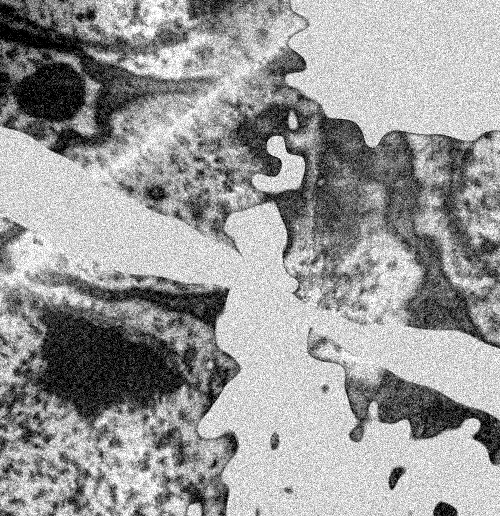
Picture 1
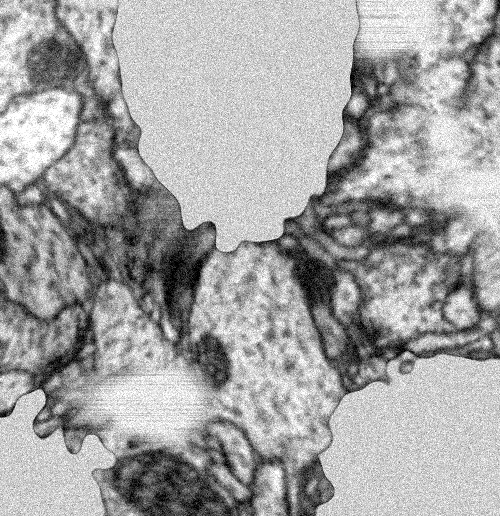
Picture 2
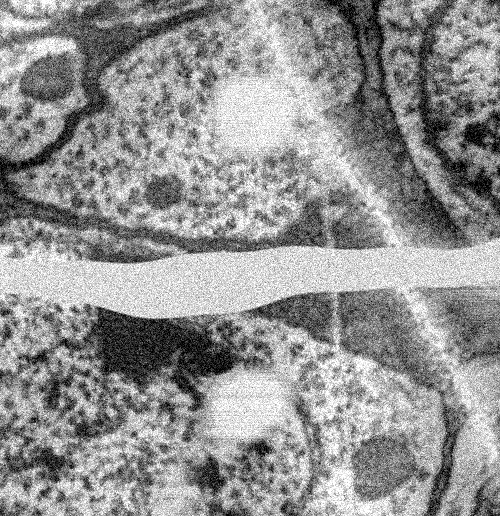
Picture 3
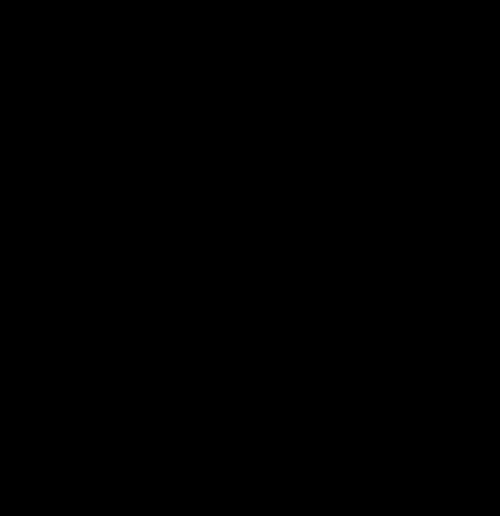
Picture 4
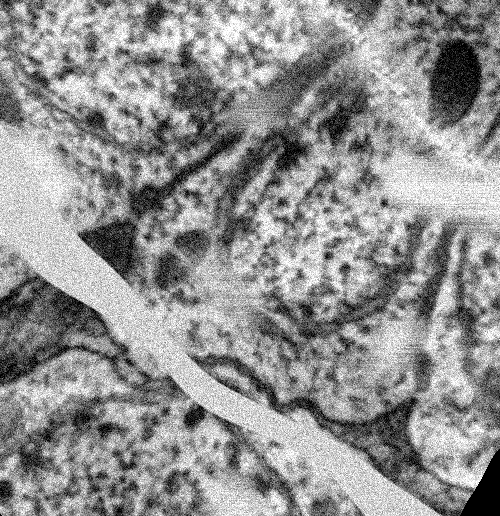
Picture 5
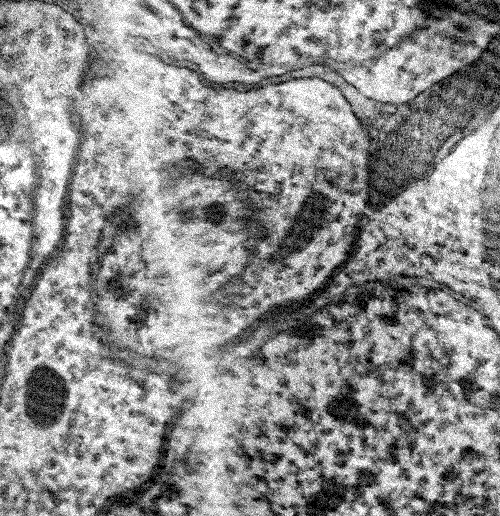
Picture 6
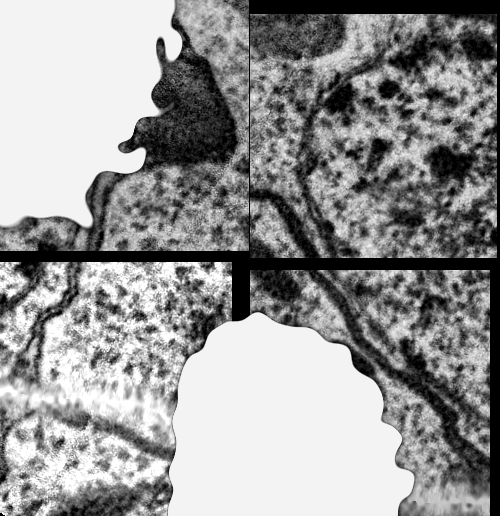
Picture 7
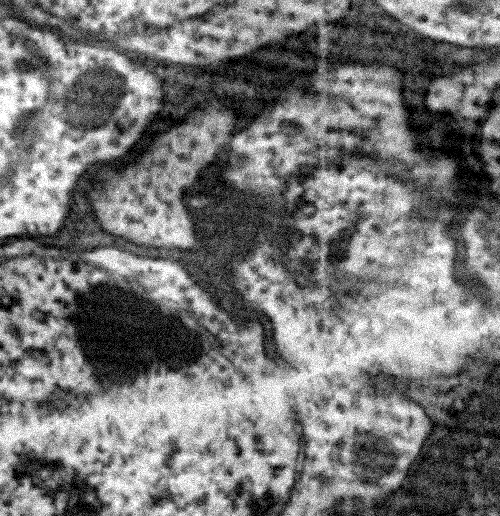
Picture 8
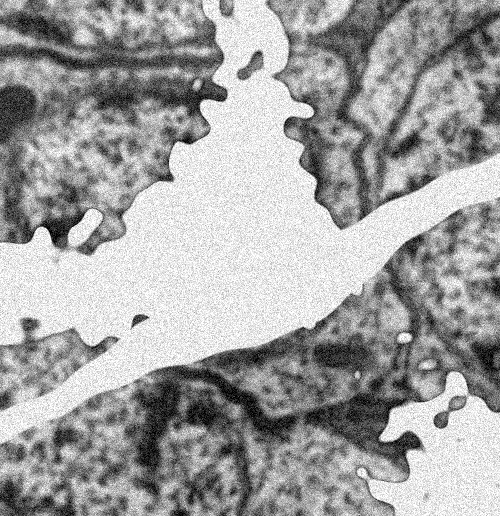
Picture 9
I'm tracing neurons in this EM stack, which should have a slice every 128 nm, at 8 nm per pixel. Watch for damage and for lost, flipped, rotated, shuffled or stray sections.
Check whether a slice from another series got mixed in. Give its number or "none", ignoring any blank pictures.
2

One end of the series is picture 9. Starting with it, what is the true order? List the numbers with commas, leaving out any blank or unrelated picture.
9, 5, 6, 7, 3, 1, 8

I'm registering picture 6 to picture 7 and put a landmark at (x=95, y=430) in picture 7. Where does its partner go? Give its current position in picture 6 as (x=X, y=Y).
(x=81, y=105)

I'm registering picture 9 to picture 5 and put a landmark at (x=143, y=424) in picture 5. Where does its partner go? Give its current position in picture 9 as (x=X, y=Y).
(x=435, y=277)

